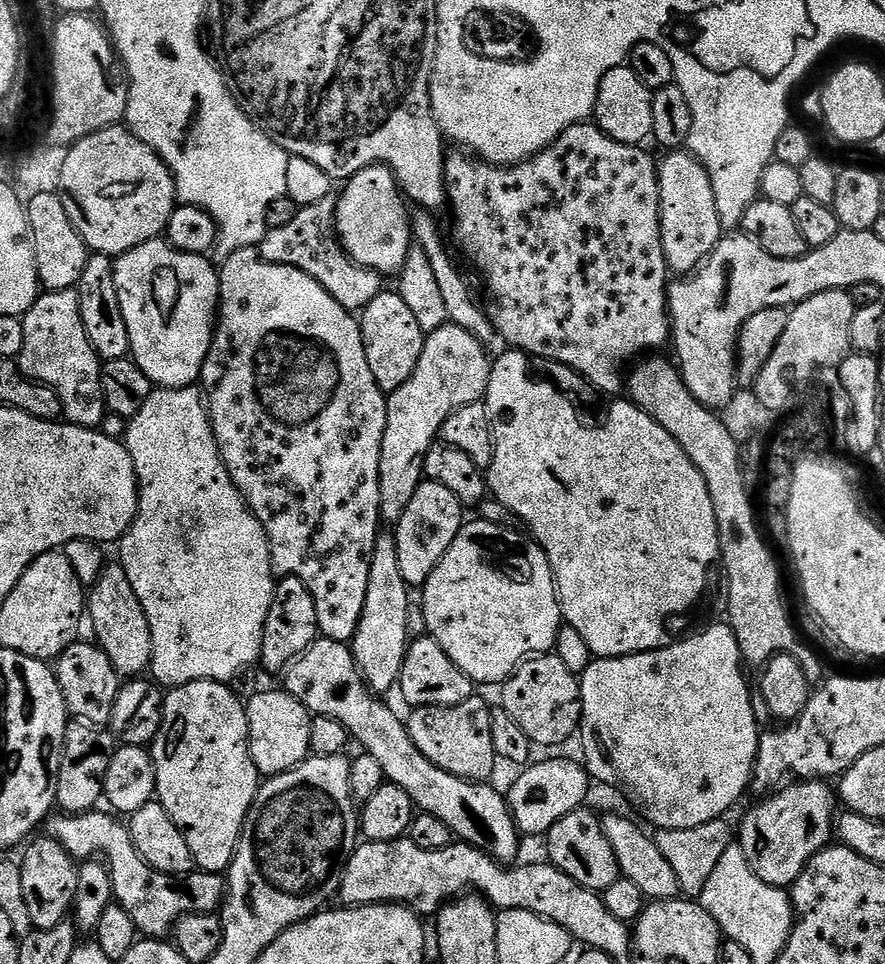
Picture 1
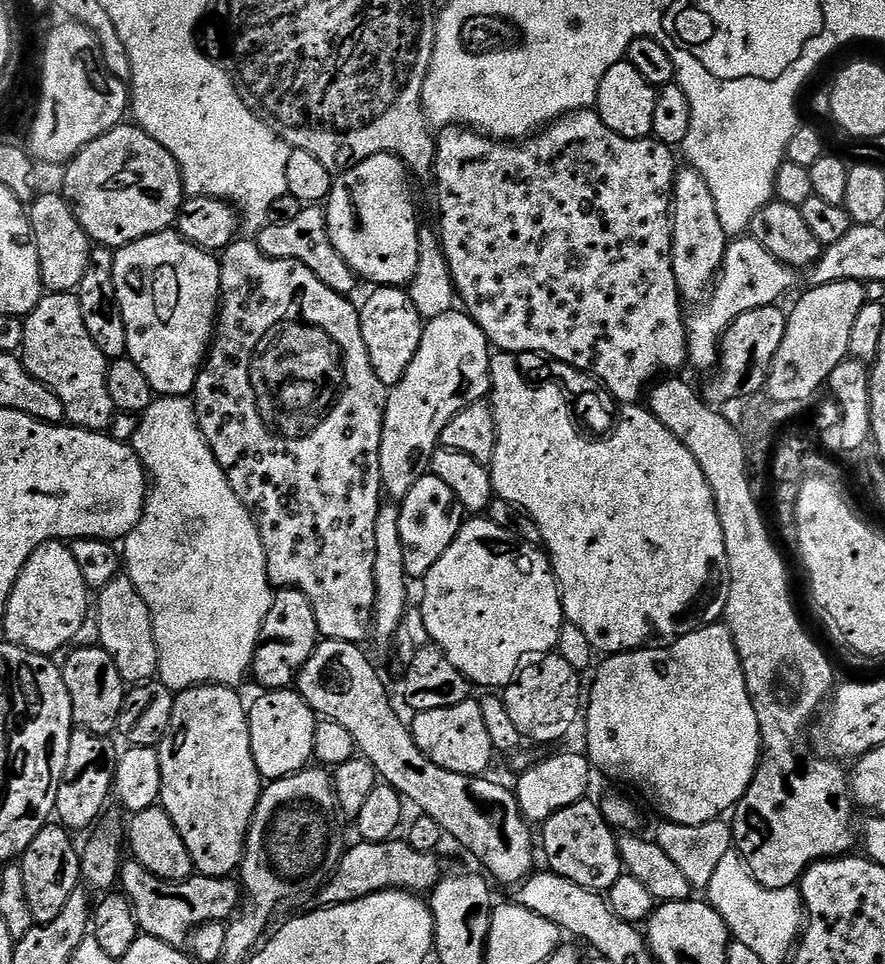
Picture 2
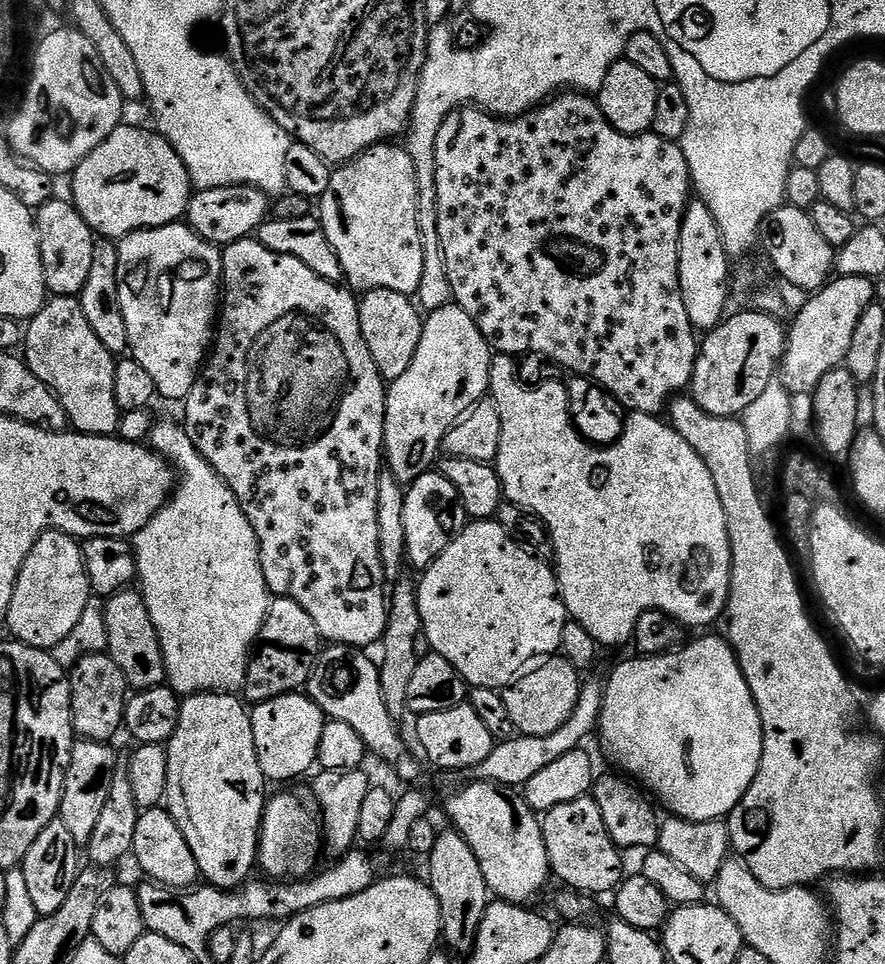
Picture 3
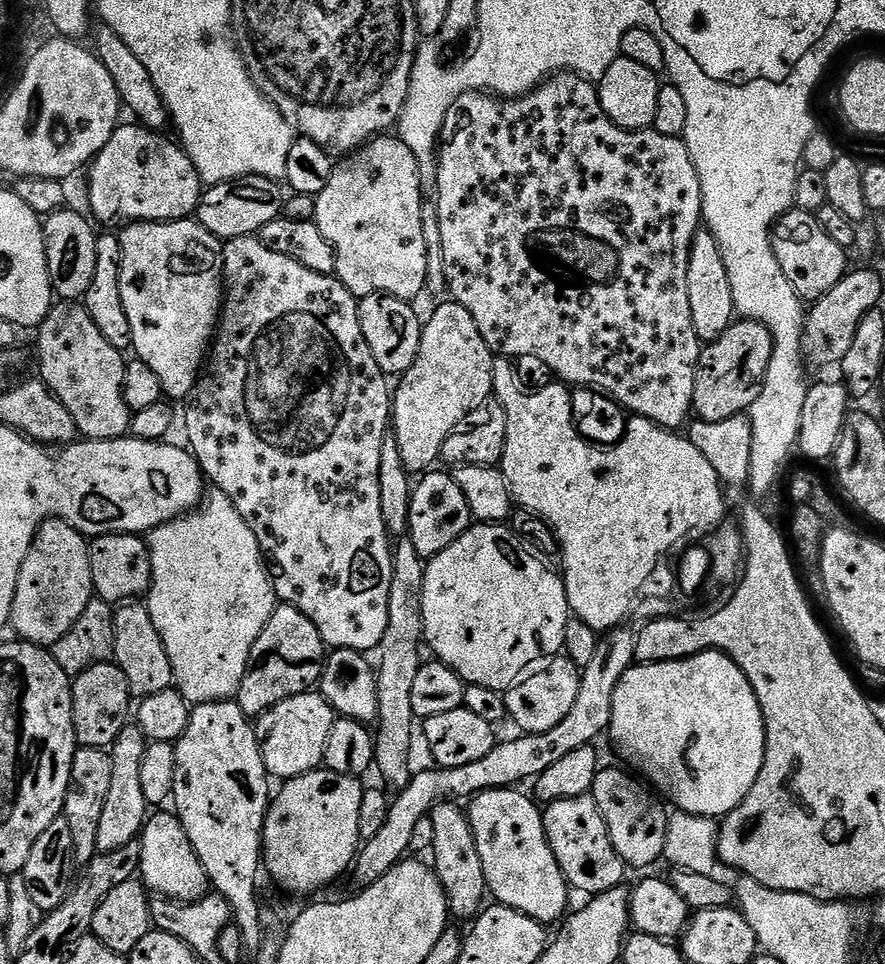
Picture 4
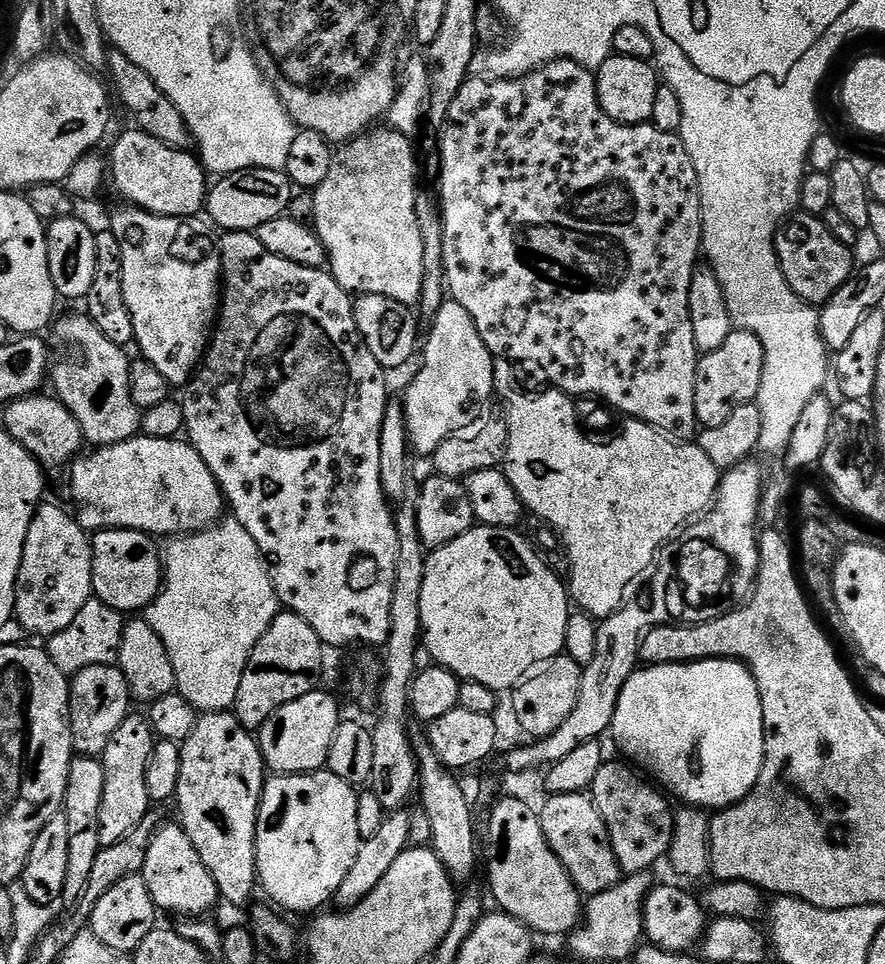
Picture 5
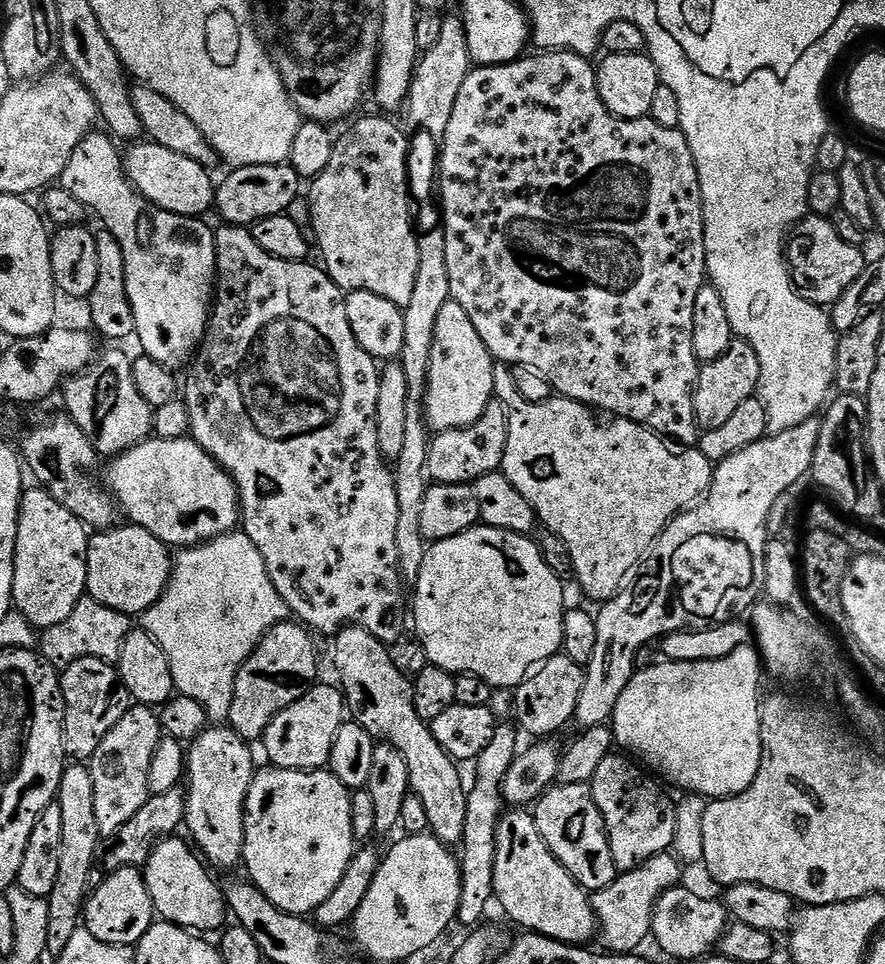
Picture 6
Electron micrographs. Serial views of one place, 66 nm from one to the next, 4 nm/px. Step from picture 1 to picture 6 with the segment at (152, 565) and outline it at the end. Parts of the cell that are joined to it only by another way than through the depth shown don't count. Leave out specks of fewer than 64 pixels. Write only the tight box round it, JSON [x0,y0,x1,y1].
[138,530,289,726]

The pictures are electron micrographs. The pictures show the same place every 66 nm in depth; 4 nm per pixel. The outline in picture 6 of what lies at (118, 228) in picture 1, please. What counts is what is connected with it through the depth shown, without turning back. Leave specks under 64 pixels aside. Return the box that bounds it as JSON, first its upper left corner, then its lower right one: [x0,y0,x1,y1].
[124,142,217,217]

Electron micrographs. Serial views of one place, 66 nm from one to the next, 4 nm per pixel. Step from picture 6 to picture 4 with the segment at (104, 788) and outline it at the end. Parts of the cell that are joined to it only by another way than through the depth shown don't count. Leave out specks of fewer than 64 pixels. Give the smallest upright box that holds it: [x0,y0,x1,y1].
[97,724,148,853]

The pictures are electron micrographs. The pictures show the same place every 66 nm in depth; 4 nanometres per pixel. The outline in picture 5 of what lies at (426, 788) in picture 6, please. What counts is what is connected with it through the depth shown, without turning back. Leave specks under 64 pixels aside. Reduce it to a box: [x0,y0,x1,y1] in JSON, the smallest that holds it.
[418,750,478,882]

